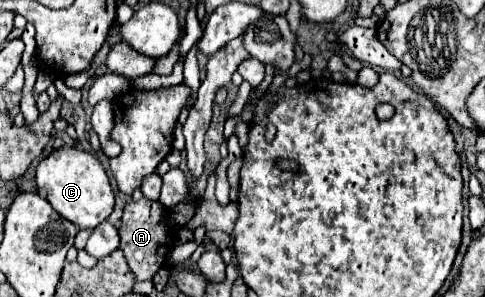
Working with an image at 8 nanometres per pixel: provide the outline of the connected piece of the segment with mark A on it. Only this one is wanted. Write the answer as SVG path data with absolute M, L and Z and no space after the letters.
M140 199L132 201L124 207L122 215L122 225L120 225L120 249L126 255L126 261L136 275L136 281L146 281L152 279L154 273L166 265L166 257L170 251L170 237L162 233L162 229L168 229L168 209L160 201L150 201L150 199Z

